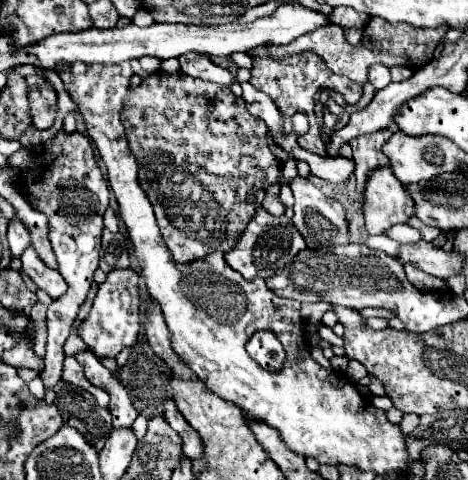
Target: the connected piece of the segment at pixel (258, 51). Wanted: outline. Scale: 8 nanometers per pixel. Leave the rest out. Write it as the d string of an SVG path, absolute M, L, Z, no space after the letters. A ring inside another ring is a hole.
M371 18L369 24L363 30L363 40L359 46L351 46L345 40L344 30L337 24L325 24L309 34L303 34L301 38L285 44L285 46L257 46L253 50L249 50L247 54L251 58L285 58L289 54L303 54L303 52L313 52L319 58L323 58L327 62L327 66L339 74L345 76L357 84L363 84L367 80L367 68L371 64L399 64L399 66L411 66L417 68L425 62L429 62L433 58L433 50L437 48L439 40L445 36L447 30L417 30L413 26L389 26L389 22L381 20L381 18Z

